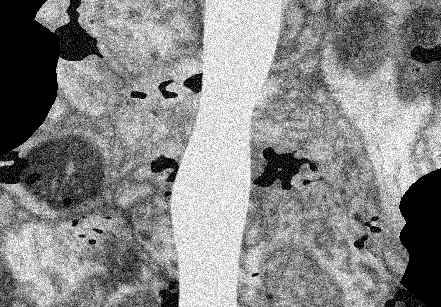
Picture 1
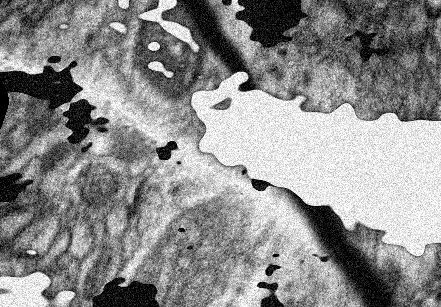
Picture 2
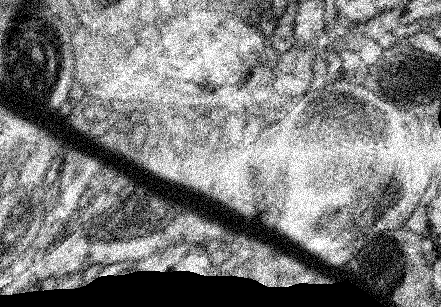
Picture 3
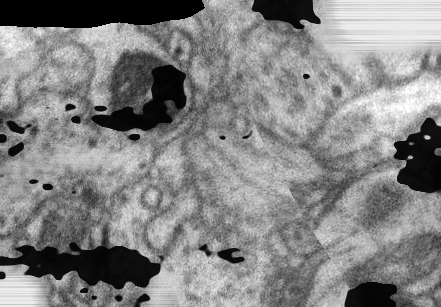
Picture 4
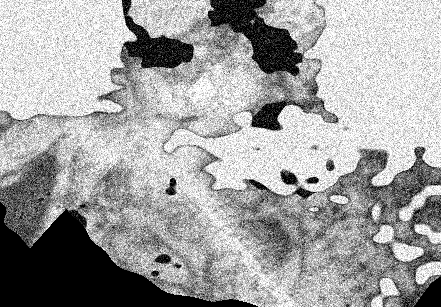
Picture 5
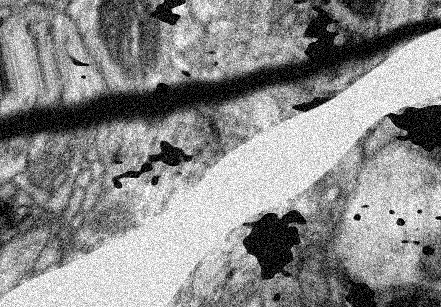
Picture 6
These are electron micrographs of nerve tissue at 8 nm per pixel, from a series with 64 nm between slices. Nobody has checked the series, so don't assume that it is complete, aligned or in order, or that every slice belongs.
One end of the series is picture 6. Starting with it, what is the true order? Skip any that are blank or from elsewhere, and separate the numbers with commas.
6, 5, 4, 1, 2, 3

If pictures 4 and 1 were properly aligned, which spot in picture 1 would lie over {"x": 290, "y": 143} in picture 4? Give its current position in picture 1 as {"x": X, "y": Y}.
{"x": 190, "y": 54}

